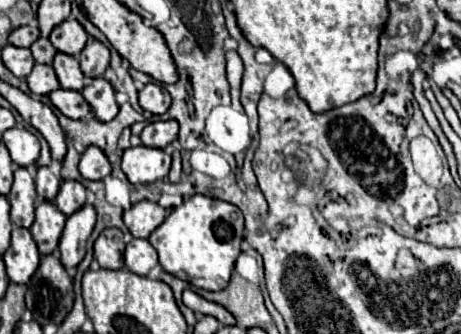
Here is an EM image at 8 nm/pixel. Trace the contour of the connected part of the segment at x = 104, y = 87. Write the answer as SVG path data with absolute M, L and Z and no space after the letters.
M104 77L92 79L90 85L82 89L84 99L90 103L94 115L100 121L112 121L118 115L118 103L116 103L116 91L110 81Z

